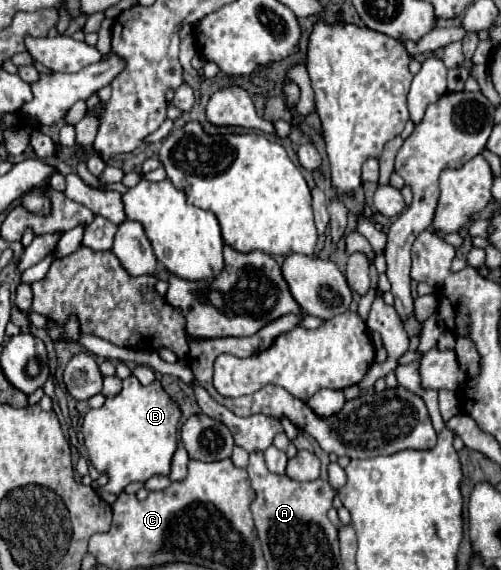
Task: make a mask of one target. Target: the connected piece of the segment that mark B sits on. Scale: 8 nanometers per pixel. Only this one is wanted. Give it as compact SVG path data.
M135 376L123 380L123 390L115 398L107 398L97 410L89 410L83 422L83 440L91 466L109 476L109 482L97 493L110 505L131 482L145 482L151 476L167 476L171 458L177 450L177 424L181 418L179 406L167 396L159 380L141 386Z

